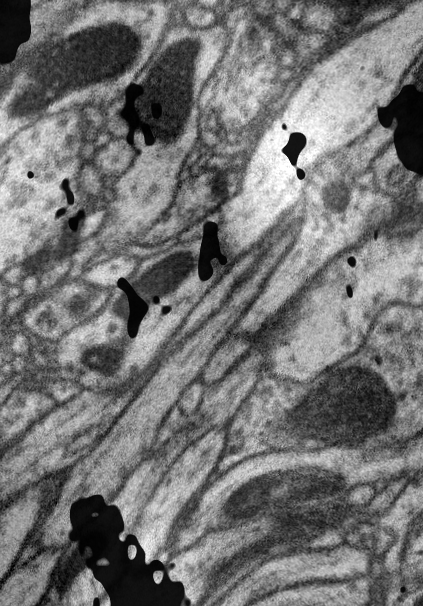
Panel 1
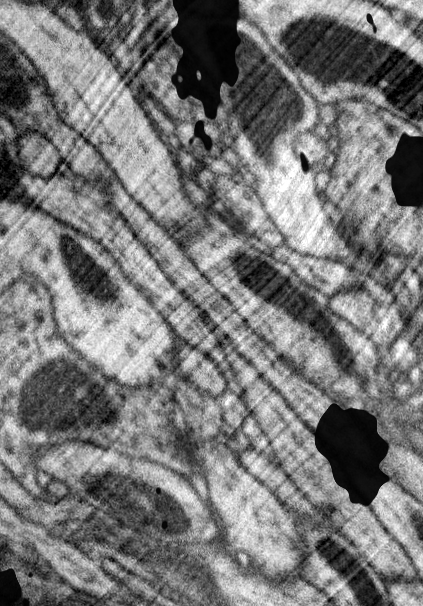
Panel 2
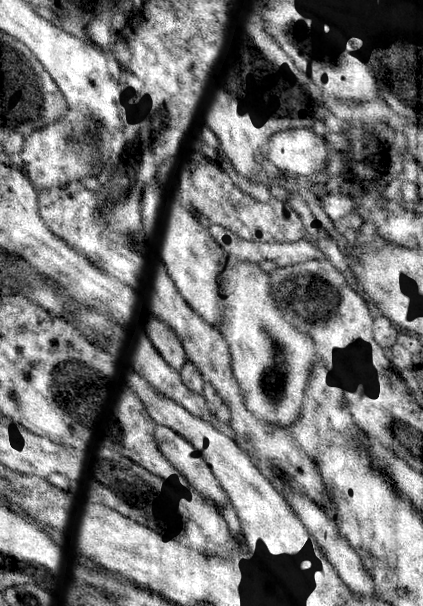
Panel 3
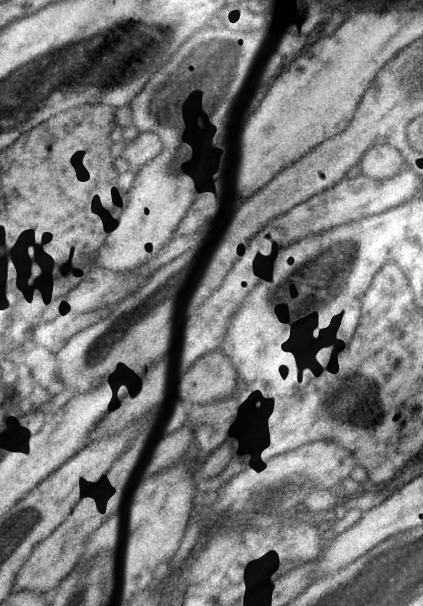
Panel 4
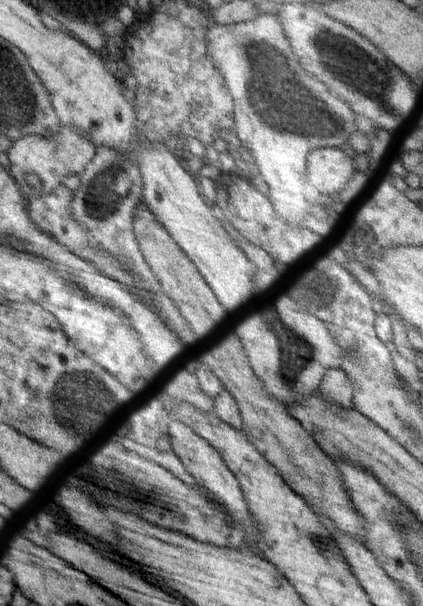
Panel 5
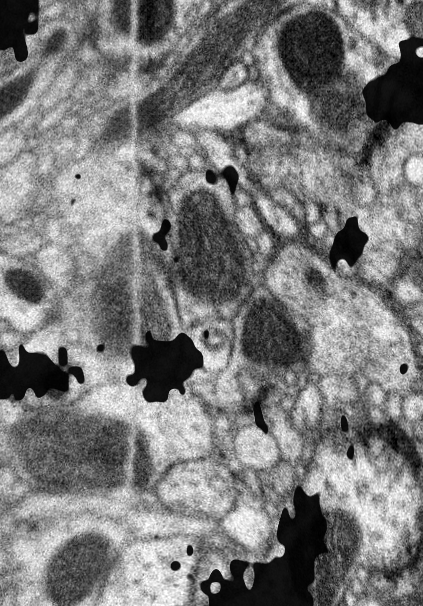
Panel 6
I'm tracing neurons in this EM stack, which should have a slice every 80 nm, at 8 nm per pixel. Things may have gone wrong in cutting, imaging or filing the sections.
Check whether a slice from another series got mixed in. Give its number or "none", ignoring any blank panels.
6

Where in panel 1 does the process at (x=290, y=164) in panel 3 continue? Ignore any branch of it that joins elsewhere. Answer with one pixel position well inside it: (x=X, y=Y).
(x=111, y=161)

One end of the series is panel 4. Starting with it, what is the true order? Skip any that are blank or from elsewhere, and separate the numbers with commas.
4, 2, 1, 5, 3

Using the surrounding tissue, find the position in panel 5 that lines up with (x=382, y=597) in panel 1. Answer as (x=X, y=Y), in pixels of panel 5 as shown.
(x=25, y=571)

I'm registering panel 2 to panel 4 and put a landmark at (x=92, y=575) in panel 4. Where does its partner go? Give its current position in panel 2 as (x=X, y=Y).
(x=352, y=573)

